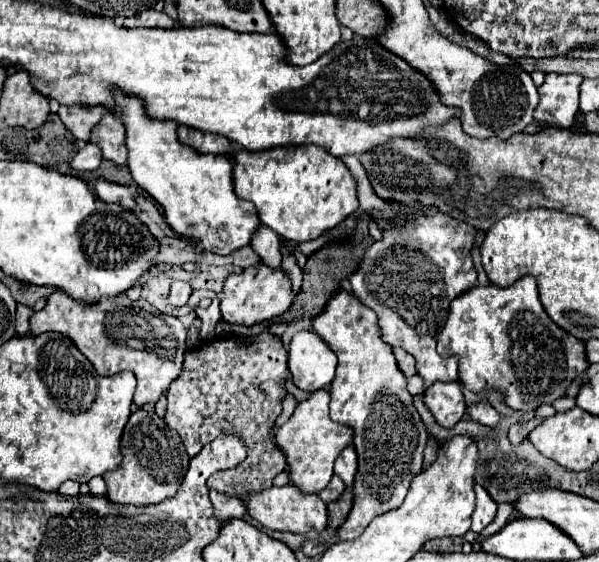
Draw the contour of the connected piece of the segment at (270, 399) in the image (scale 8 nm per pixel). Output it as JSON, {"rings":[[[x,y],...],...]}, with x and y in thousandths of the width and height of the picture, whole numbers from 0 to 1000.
{"rings":[[[446,589],[429,596],[409,621],[392,607],[356,603],[349,610],[339,607],[332,621],[312,625],[306,664],[279,696],[279,756],[302,774],[316,813],[326,813],[339,792],[356,785],[369,767],[399,770],[412,792],[412,817],[389,835],[356,842],[346,852],[349,870],[389,884],[416,874],[439,874],[456,867],[456,849],[479,835],[472,806],[452,785],[452,760],[469,738],[479,664],[479,625],[469,603]]]}

